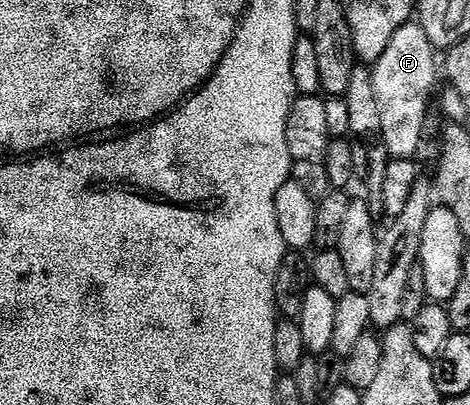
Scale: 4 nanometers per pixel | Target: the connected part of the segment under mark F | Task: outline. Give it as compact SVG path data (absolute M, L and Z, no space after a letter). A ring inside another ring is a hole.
M410 22L395 30L383 58L372 65L375 82L375 102L379 102L381 123L380 143L384 144L390 157L413 158L421 148L425 136L425 115L429 112L429 99L439 76L439 58L433 43L427 38L419 22Z

